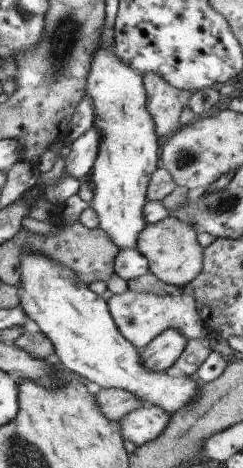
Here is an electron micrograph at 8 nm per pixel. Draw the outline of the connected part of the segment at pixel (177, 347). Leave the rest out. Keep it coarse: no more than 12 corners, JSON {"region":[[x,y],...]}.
{"region":[[177,328],[159,334],[143,352],[150,369],[181,358],[187,338]]}

